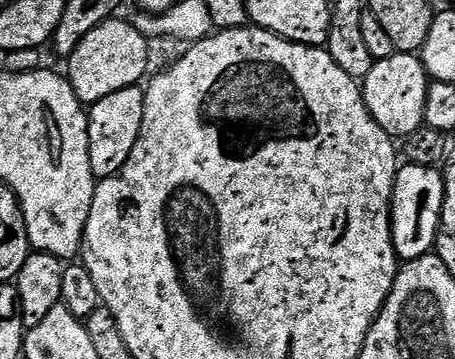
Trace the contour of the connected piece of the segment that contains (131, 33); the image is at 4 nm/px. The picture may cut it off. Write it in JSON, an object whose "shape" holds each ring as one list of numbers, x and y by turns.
{"shape":[[108,19,96,26,96,30,84,34,76,50,68,57,68,79,76,98,83,105,100,102,100,98,108,98,108,94,116,94,116,90,133,88,147,79,148,39,136,30,129,19,118,19]]}

